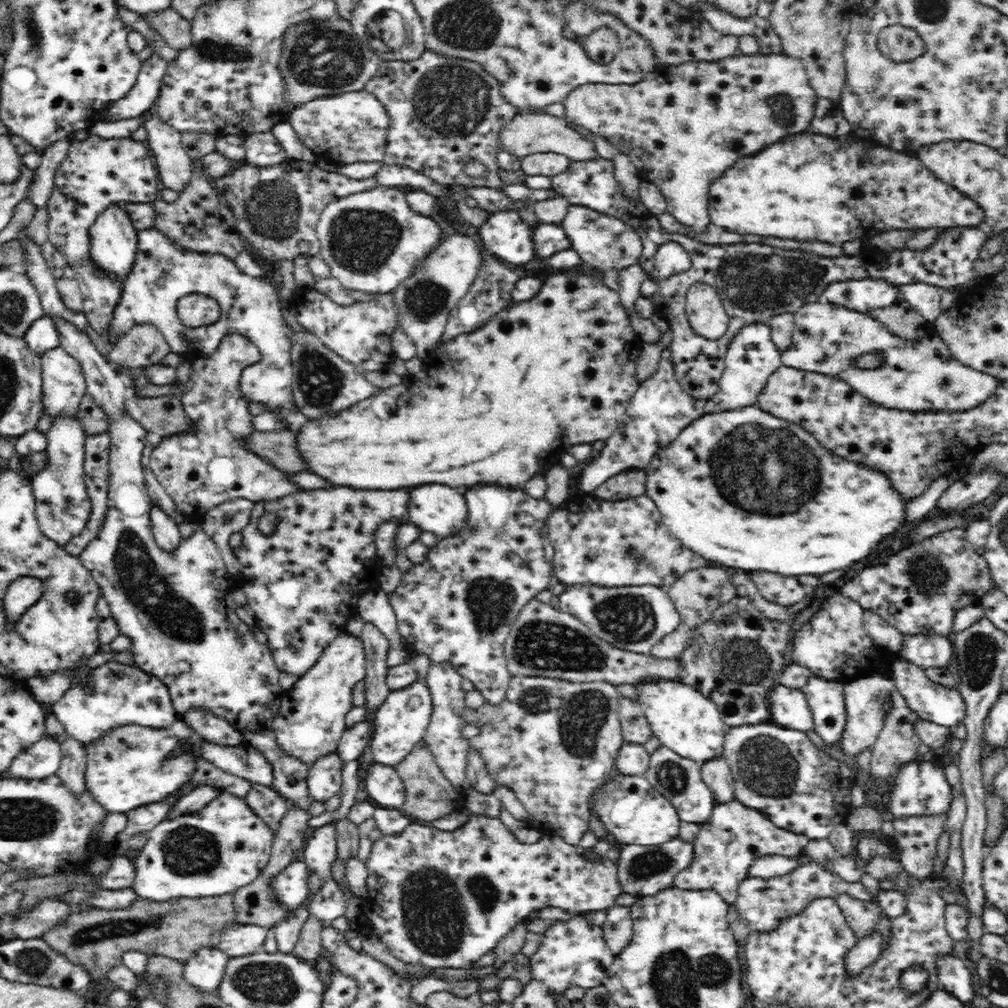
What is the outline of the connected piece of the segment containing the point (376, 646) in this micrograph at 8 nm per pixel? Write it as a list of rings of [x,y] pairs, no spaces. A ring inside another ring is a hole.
[[[365,623],[362,630],[362,649],[365,660],[363,678],[365,722],[372,724],[373,716],[386,700],[391,690],[385,683],[388,670],[389,643],[384,635],[373,625]]]

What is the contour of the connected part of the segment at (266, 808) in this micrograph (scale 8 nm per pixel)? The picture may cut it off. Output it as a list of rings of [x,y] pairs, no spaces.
[[[254,784],[245,803],[250,807],[252,814],[266,825],[275,838],[290,808],[285,798],[272,787]]]

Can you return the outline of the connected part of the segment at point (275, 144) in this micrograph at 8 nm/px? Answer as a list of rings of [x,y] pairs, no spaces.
[[[271,130],[253,132],[245,136],[245,164],[259,168],[271,168],[289,159],[286,149]]]

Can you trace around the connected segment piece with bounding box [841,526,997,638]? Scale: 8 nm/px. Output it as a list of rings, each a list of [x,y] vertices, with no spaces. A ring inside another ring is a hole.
[[[964,526],[962,527],[952,527],[949,529],[944,529],[943,531],[934,533],[929,537],[924,537],[924,540],[920,542],[920,539],[912,540],[910,546],[906,548],[900,548],[896,554],[892,556],[886,556],[886,562],[884,564],[878,564],[878,566],[872,566],[870,568],[862,568],[860,574],[856,574],[856,578],[850,578],[844,582],[842,586],[841,593],[852,600],[852,602],[858,603],[865,611],[869,610],[874,614],[880,616],[884,619],[884,622],[888,623],[888,626],[893,626],[896,630],[899,630],[902,634],[905,634],[906,637],[943,637],[943,638],[952,638],[954,636],[954,620],[956,620],[956,614],[960,610],[964,610],[966,606],[977,606],[980,605],[992,590],[996,589],[997,586],[993,582],[992,575],[989,573],[988,563],[985,561],[983,556],[980,556],[972,546],[970,539],[968,539],[967,530]]]

